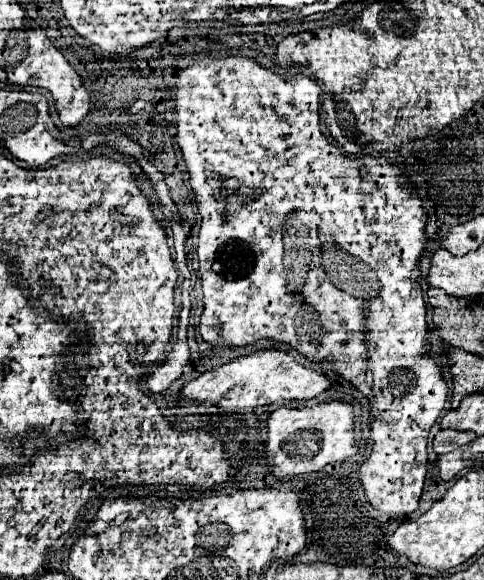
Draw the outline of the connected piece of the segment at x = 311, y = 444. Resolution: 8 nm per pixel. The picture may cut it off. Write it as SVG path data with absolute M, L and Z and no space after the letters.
M321 402L311 408L279 408L267 420L267 466L275 478L319 472L327 464L357 454L353 438L353 408L345 402Z

